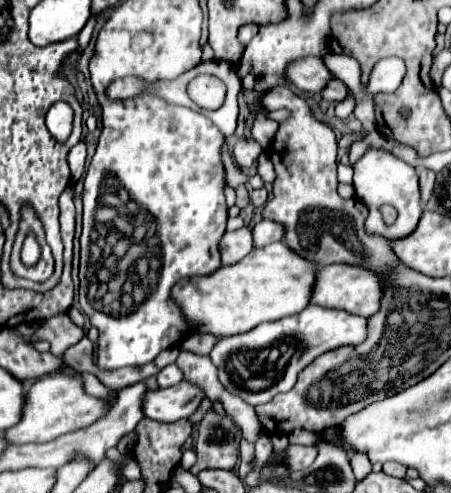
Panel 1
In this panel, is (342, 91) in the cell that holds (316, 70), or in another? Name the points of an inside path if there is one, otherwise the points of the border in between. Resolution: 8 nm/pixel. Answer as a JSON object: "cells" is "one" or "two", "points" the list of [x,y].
{"cells":"two","points":[[321,93],[322,90],[326,88],[327,83],[330,83],[332,80],[336,79]]}

